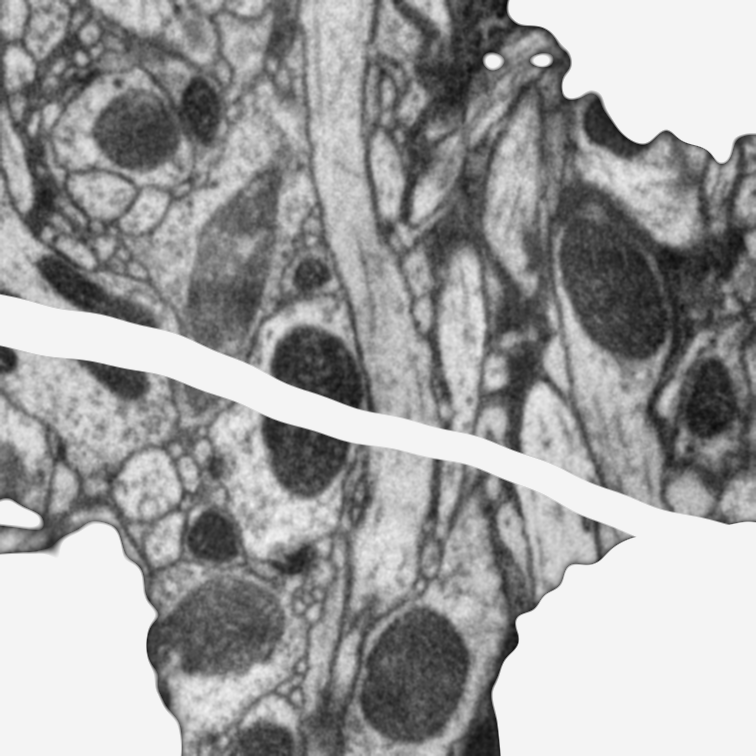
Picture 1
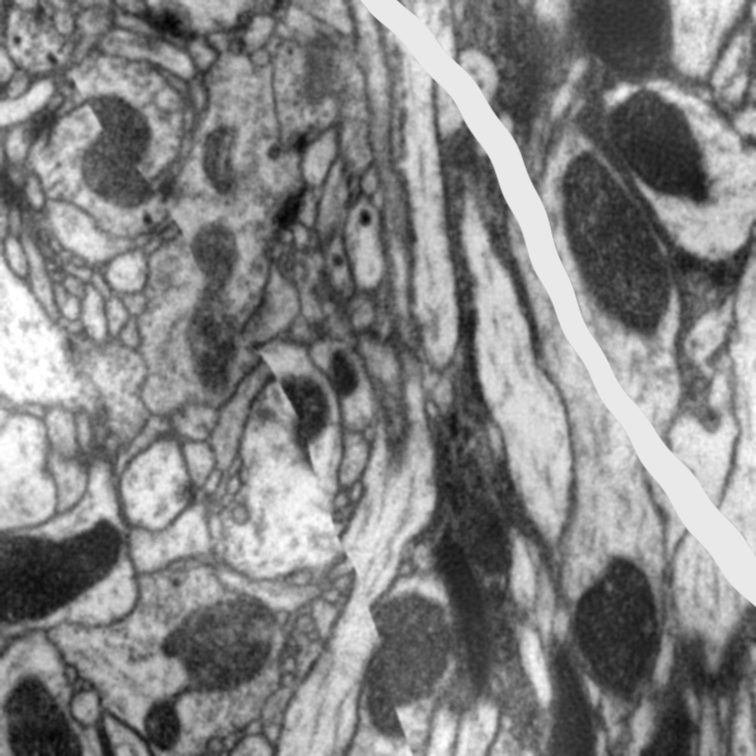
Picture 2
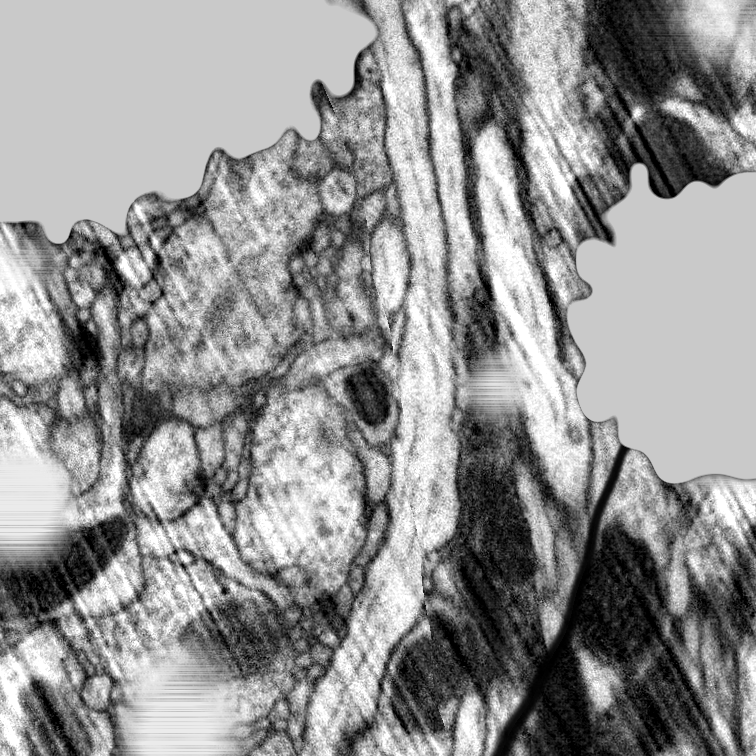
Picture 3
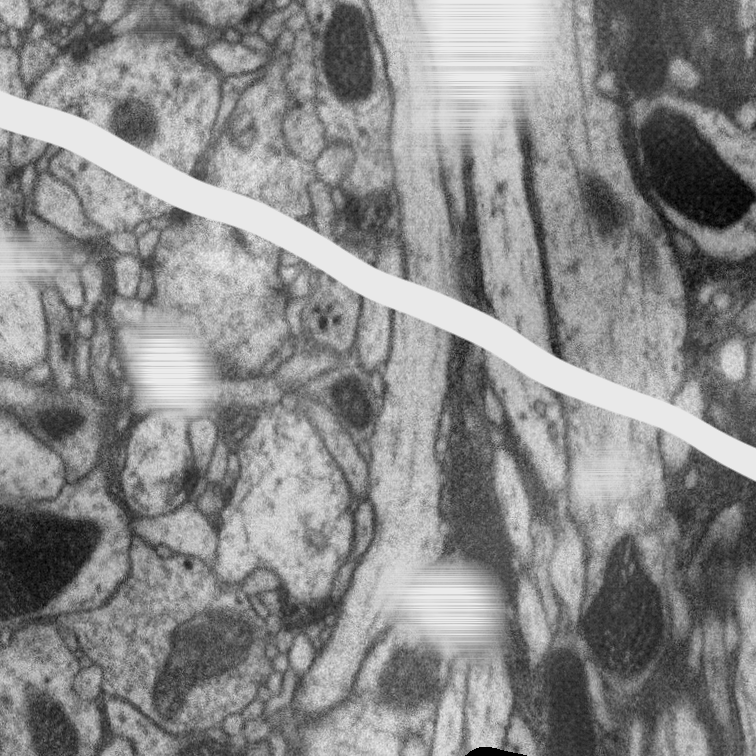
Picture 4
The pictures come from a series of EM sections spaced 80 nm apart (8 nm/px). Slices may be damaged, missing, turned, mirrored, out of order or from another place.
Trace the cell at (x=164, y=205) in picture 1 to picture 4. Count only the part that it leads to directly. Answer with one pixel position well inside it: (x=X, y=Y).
(x=128, y=268)

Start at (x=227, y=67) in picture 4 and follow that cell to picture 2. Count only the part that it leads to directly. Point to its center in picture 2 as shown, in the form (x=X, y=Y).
(x=122, y=43)

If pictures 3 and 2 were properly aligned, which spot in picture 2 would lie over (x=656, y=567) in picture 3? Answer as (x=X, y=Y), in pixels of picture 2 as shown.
(x=648, y=578)

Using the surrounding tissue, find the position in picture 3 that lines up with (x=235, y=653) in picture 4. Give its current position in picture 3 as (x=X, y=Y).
(x=251, y=656)

